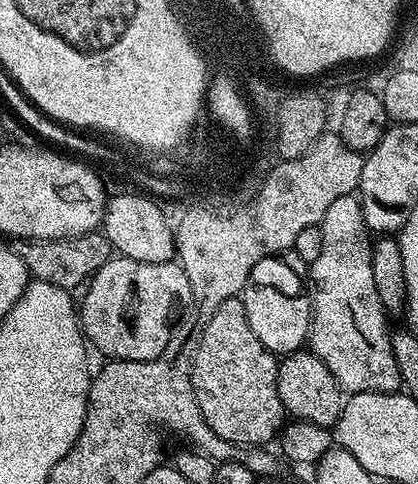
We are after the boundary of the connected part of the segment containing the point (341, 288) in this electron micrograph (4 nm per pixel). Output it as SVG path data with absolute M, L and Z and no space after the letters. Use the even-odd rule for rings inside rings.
M354 194L340 196L340 200L335 200L329 206L328 212L324 212L320 225L324 244L320 247L320 256L316 256L316 260L308 266L310 282L314 285L310 311L309 353L328 364L328 372L336 376L343 391L350 394L395 393L401 387L402 381L396 368L396 356L392 356L392 330L391 327L386 327L388 315L380 304L380 296L376 296L376 283L372 281L372 234L366 228L361 201Z

